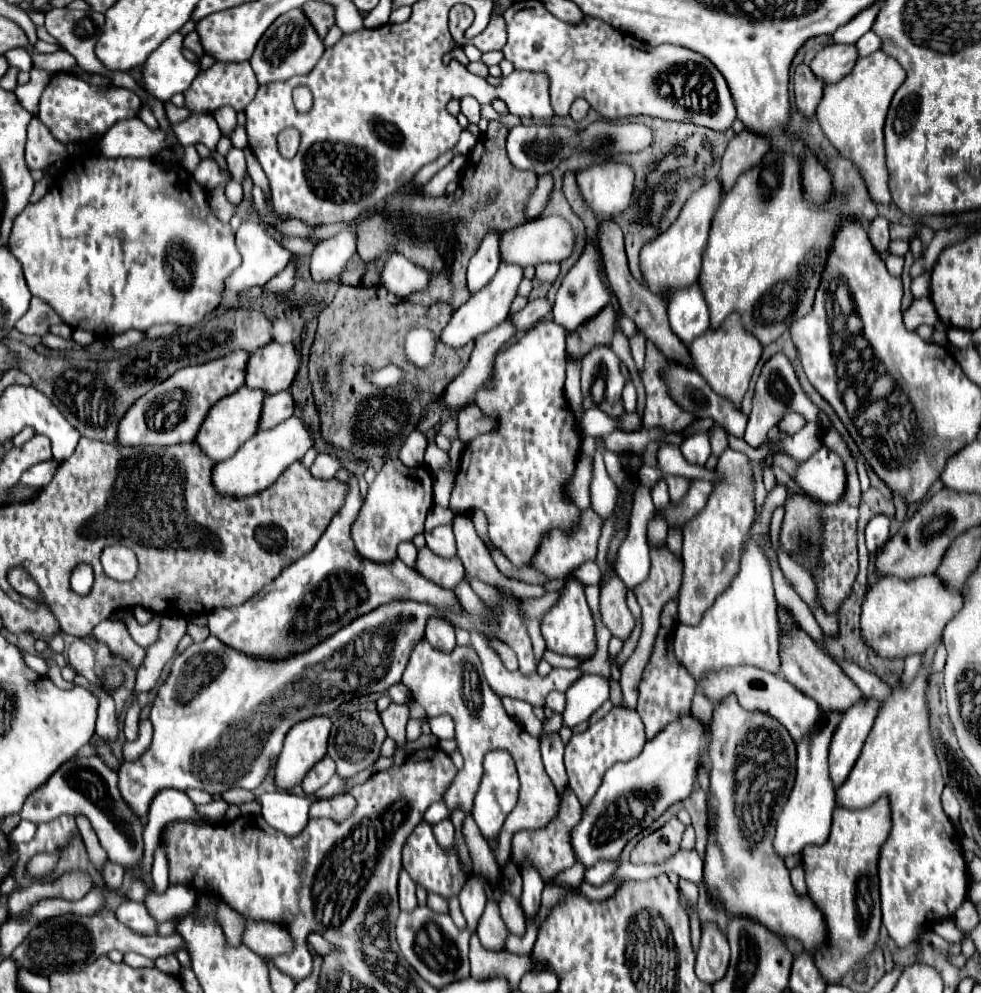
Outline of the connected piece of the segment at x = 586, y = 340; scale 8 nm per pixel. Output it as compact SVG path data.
M613 304L605 306L597 316L589 318L585 324L581 324L579 330L573 330L567 334L567 350L569 356L581 360L585 350L599 346L599 344L609 344L613 340L615 328L617 328L617 308Z

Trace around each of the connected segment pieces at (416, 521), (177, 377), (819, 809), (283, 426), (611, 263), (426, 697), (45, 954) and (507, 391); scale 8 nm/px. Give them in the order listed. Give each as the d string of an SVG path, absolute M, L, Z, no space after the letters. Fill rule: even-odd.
M397 456L385 460L377 472L375 482L369 486L367 502L363 504L357 520L351 526L351 538L359 556L387 564L397 560L399 542L413 540L423 532L425 516L433 506L433 476L425 466L407 468Z
M237 350L227 354L225 358L217 358L213 362L201 366L189 366L177 370L167 380L159 382L153 390L149 390L143 398L131 404L117 428L117 442L121 446L173 446L191 442L205 420L209 408L221 400L223 396L233 394L243 386L245 380L245 364L249 354Z
M829 714L829 730L821 730L821 734L813 734L809 742L797 742L797 780L793 792L783 806L781 816L777 818L777 834L773 840L773 848L781 860L793 854L801 854L809 844L823 844L829 838L831 828L831 814L835 810L835 788L829 782L829 768L827 768L827 752L831 734L835 724L841 720L839 714Z
M291 416L289 420L281 422L273 430L257 432L231 458L217 462L211 470L213 486L219 494L231 496L231 498L245 498L245 496L259 494L261 490L269 488L281 476L281 472L289 464L297 462L311 446L313 446L313 442L311 442L311 436L309 436L307 428L303 426L303 422L295 416Z
M607 222L601 224L599 228L599 244L601 244L601 252L603 252L603 262L605 262L605 272L611 284L611 290L615 294L615 298L619 300L619 308L623 316L629 316L637 328L645 334L645 338L649 342L653 342L667 358L677 358L679 362L685 362L687 366L691 366L691 358L687 352L687 346L679 342L679 338L671 332L669 322L667 322L667 306L663 302L661 296L653 294L647 290L645 284L637 282L629 268L627 268L627 256L625 256L625 246L623 246L623 232L615 222Z
M421 638L419 644L413 648L411 652L411 660L403 672L403 684L411 690L411 698L423 706L427 716L439 716L439 714L449 714L455 718L455 738L459 744L459 750L465 758L465 766L457 772L453 784L449 786L449 790L445 792L443 800L447 802L449 810L453 812L457 806L461 806L465 812L471 812L473 806L473 796L477 792L477 786L481 782L481 762L483 756L489 750L497 750L497 748L505 748L513 754L515 764L517 764L517 772L519 772L519 780L521 780L521 792L519 792L519 802L513 808L513 812L509 814L509 818L505 820L505 826L501 830L501 836L497 840L497 846L493 848L497 862L503 866L505 860L511 856L511 836L517 830L525 830L525 828L541 828L545 826L545 822L553 820L557 814L557 802L559 802L559 794L549 778L549 774L545 774L543 762L541 762L541 754L539 754L539 742L535 736L531 736L529 732L525 732L503 708L501 698L491 690L491 686L487 684L487 680L481 676L481 688L479 688L479 700L481 706L471 708L469 698L465 696L465 668L467 666L481 666L481 660L475 652L475 648L471 646L455 646L453 652L443 652L439 648L433 648L429 644L427 638Z
M99 910L93 916L59 916L51 918L39 928L31 930L27 940L19 944L11 958L15 964L21 968L27 968L29 972L49 976L53 972L77 972L85 964L93 962L93 958L107 954L109 950L119 950L119 952L137 952L143 954L151 960L165 956L165 954L175 954L177 950L187 950L185 940L181 938L179 932L173 932L171 936L143 936L133 930L129 930L123 922L117 920L115 912L111 910ZM87 930L91 938L87 938Z
M553 320L537 322L537 326L497 354L491 390L481 390L481 394L477 394L477 406L485 410L485 416L493 418L495 428L465 446L455 488L451 492L451 510L459 514L471 510L485 512L491 542L499 546L515 566L525 566L529 562L543 532L551 526L573 526L579 514L579 508L567 504L563 498L563 482L573 474L581 450L581 430L577 428L575 416L563 394L565 354L565 330Z

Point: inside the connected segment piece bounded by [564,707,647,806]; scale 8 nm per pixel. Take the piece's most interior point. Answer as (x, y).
(619, 736)

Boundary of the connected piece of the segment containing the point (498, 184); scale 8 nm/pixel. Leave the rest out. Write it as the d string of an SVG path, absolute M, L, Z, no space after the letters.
M491 120L487 132L479 136L471 150L471 162L465 164L459 178L461 186L453 196L429 198L401 190L385 202L383 212L373 214L359 224L357 252L365 260L371 260L379 252L391 248L395 252L403 252L411 262L431 274L427 288L415 296L409 294L405 298L407 302L423 306L449 304L457 310L471 296L465 286L465 270L481 240L489 232L513 228L525 220L525 208L529 196L537 188L539 176L531 170L521 172L513 168L505 152L505 138L507 128L501 122Z

